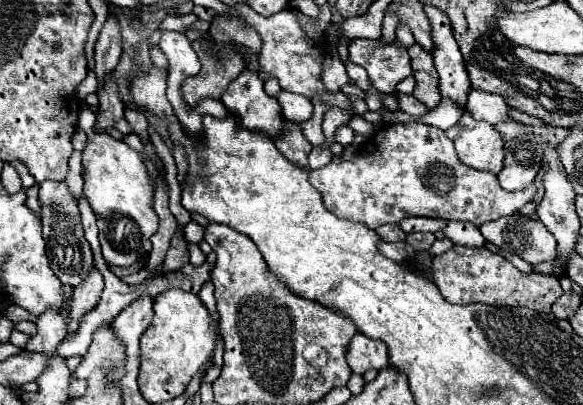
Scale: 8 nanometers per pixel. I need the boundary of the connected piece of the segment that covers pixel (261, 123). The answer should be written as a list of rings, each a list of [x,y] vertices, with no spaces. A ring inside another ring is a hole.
[[[244,69],[236,81],[222,93],[220,99],[230,113],[240,119],[240,125],[276,137],[282,131],[282,113],[274,97],[266,95],[264,81],[254,73]]]

